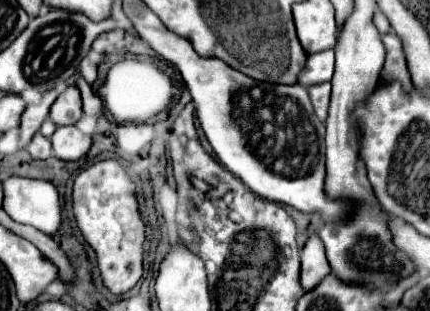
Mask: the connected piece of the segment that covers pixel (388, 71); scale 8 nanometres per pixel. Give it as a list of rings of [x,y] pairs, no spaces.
[[[384,34],[382,42],[386,46],[386,62],[380,72],[382,84],[398,80],[402,84],[404,92],[412,92],[412,82],[410,82],[410,74],[406,68],[406,58],[402,52],[400,38],[396,38],[396,34]]]

